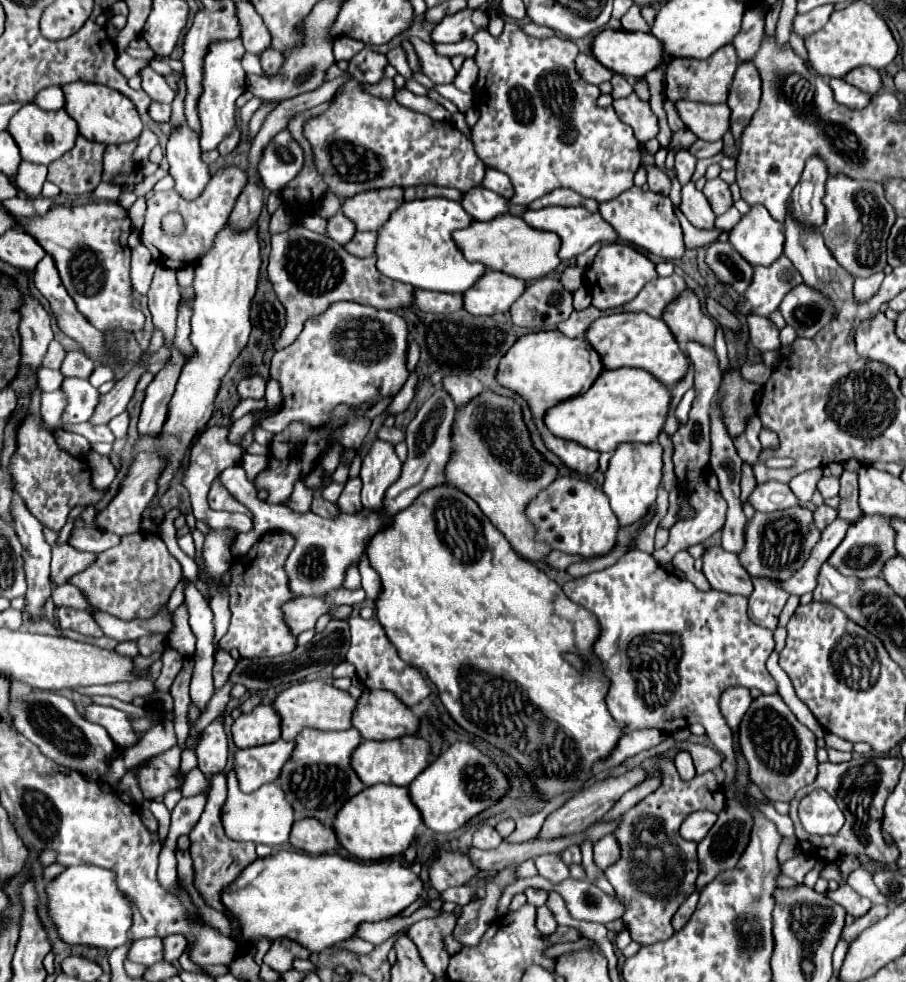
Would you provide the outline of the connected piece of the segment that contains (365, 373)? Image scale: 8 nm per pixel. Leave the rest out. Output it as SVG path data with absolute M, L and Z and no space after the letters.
M336 302L322 314L308 318L300 336L276 352L270 362L270 376L280 384L282 408L276 416L266 418L262 426L270 432L284 430L292 420L302 420L309 427L319 427L328 422L330 412L341 403L362 404L366 400L378 402L390 394L396 394L406 378L406 348L408 348L408 328L404 318L388 310L376 310L372 306L362 306L356 302Z

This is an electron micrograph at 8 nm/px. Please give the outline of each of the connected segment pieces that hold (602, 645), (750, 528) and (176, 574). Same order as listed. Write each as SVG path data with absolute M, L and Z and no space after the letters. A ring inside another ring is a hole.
M632 550L624 554L614 566L592 572L578 580L570 580L562 588L572 602L592 612L600 624L600 636L594 644L594 654L602 660L604 676L610 682L606 694L608 712L624 726L622 734L630 734L632 730L642 728L656 728L662 734L672 734L680 728L702 724L710 742L724 756L724 786L728 786L736 770L732 732L728 732L724 716L720 716L718 708L720 692L730 686L758 688L764 694L776 692L776 682L766 670L766 660L774 650L772 632L760 628L748 618L748 598L718 590L702 592L692 582L682 580L672 572L668 574L650 554L642 550Z
M792 506L786 510L772 512L772 514L756 512L754 518L746 524L746 546L738 558L750 576L788 580L810 558L810 552L818 544L820 534L822 532L818 528L814 534L812 510L804 506ZM770 546L772 546L772 566L770 566Z
M134 532L122 538L122 542L102 554L82 570L74 574L70 584L77 586L88 601L102 612L118 616L122 620L154 616L160 604L168 602L174 586L182 578L178 560L168 552L162 538L154 532Z

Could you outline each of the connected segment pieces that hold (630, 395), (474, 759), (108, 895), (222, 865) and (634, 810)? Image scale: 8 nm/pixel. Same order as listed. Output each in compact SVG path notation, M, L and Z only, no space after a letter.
M604 370L586 394L550 408L544 422L560 438L576 440L596 452L612 452L622 442L656 442L670 412L670 402L670 390L646 370Z
M454 742L410 784L410 796L430 830L454 832L480 812L496 806L508 788L508 776L490 756L482 754L470 742Z
M70 866L54 882L50 882L46 886L46 892L50 898L50 902L48 902L50 918L54 920L58 934L64 942L94 944L94 946L102 946L106 950L114 950L128 940L128 930L132 926L132 906L130 906L128 896L124 892L120 892L120 888L116 884L116 874L112 870L104 870L98 866Z
M216 772L210 778L210 794L208 794L208 802L206 808L198 820L198 824L194 826L194 830L190 832L190 854L194 860L194 868L196 868L196 888L200 890L200 894L208 900L208 904L212 904L212 908L220 908L220 912L224 912L224 906L220 904L220 892L222 888L226 888L232 880L236 880L236 876L258 858L256 854L256 844L240 844L234 840L228 840L224 826L222 826L222 806L226 800L226 774L224 772Z
M658 758L658 768L662 778L658 790L632 806L620 818L614 832L620 844L620 858L604 870L616 896L626 906L622 916L626 928L632 932L632 940L642 946L668 940L674 934L670 920L684 898L696 890L696 878L700 874L696 842L688 842L678 834L680 824L690 812L709 810L718 814L726 802L724 790L712 772L696 774L692 780L682 780L674 760L670 758Z

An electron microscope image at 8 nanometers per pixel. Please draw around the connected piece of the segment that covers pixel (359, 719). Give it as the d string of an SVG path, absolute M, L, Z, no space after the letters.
M364 690L358 698L352 724L364 740L390 740L404 734L416 734L418 716L388 690Z

